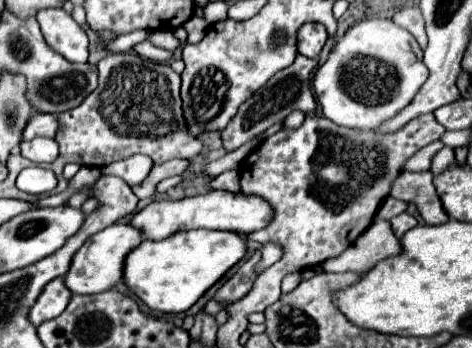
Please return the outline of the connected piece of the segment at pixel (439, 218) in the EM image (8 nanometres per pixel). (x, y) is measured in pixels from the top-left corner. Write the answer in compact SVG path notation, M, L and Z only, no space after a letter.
M402 172L396 178L390 196L416 204L426 224L444 224L450 220L432 184L432 172Z

